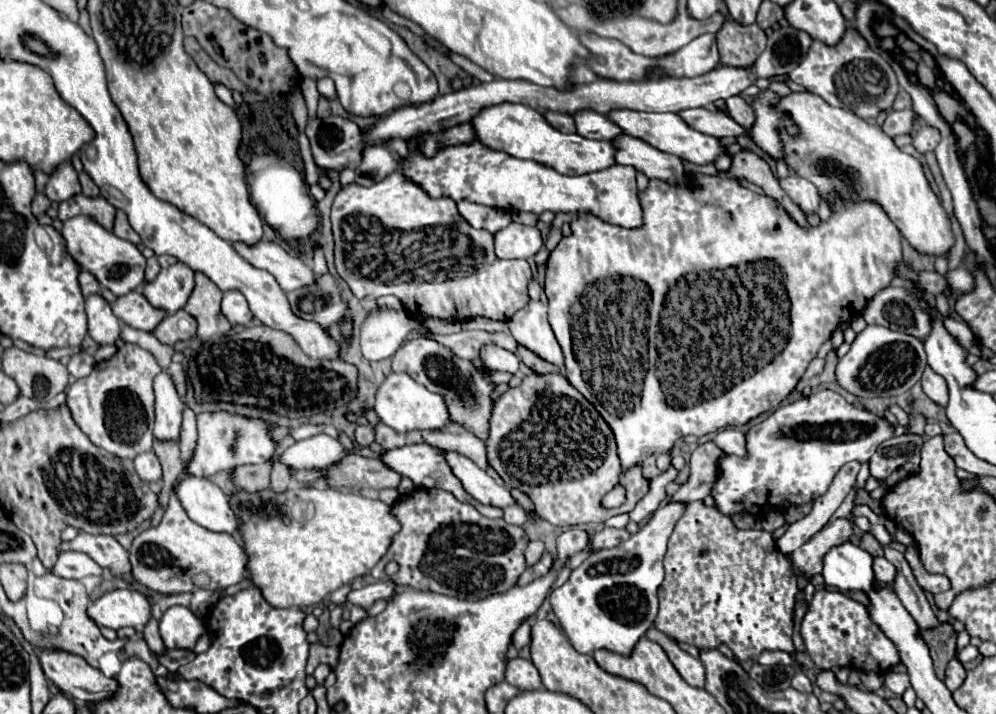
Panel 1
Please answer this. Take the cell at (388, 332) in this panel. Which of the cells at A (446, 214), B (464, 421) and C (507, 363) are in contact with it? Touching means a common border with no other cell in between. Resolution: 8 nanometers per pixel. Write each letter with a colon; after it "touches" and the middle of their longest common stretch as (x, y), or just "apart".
A: touches (411, 314)
B: touches (399, 347)
C: apart

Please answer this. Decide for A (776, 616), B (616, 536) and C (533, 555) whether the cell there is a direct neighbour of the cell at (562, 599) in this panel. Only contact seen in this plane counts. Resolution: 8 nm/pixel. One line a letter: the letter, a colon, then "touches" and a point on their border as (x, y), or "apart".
A: touches (663, 565)
B: touches (613, 546)
C: apart

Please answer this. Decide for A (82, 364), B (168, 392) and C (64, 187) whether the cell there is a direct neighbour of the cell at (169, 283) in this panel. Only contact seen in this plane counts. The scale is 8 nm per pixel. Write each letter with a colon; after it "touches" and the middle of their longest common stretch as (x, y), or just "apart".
A: apart
B: apart
C: apart

